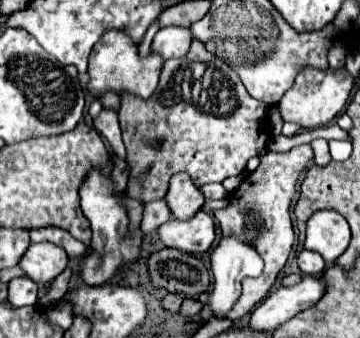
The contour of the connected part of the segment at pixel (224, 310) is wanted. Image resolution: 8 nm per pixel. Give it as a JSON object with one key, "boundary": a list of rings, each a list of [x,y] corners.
{"boundary":[[[232,237],[232,239],[222,239],[222,241],[218,243],[218,247],[212,251],[214,287],[212,287],[210,293],[208,293],[208,291],[202,293],[202,295],[198,297],[198,301],[204,303],[204,305],[208,305],[210,311],[212,311],[212,315],[214,315],[216,319],[224,319],[224,317],[230,313],[230,309],[234,307],[234,303],[238,301],[238,297],[240,297],[240,281],[242,281],[246,275],[258,277],[258,275],[262,273],[262,267],[264,267],[264,263],[262,263],[262,259],[260,259],[260,255],[256,253],[254,247],[250,247],[248,243],[238,241],[236,237]]]}

